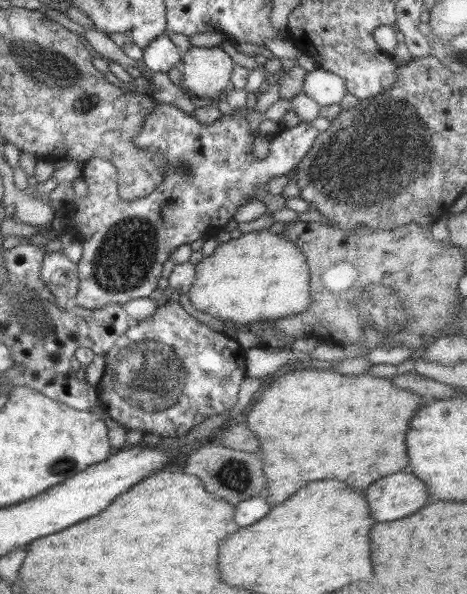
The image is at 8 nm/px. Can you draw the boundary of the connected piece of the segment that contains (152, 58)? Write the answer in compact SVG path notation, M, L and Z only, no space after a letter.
M160 35L142 50L141 61L153 73L167 73L180 57L180 51L170 42L170 39Z

